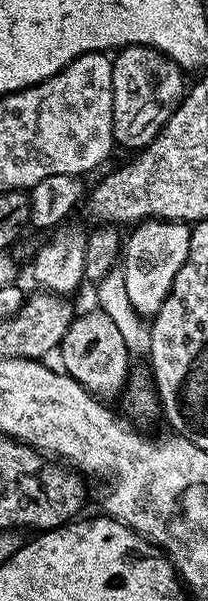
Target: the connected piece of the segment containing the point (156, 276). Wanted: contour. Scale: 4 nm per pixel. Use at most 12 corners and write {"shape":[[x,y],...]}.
{"shape":[[147,220],[125,235],[132,307],[160,312],[188,260],[191,227]]}

